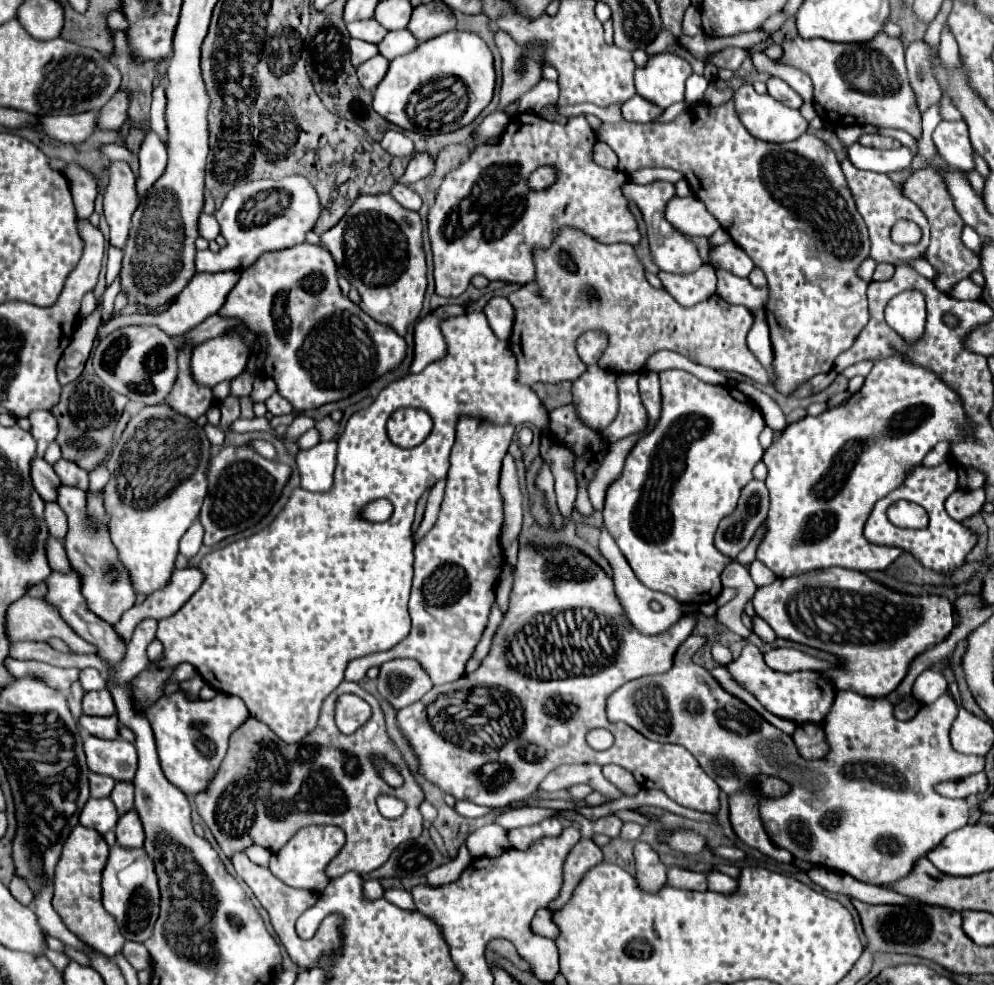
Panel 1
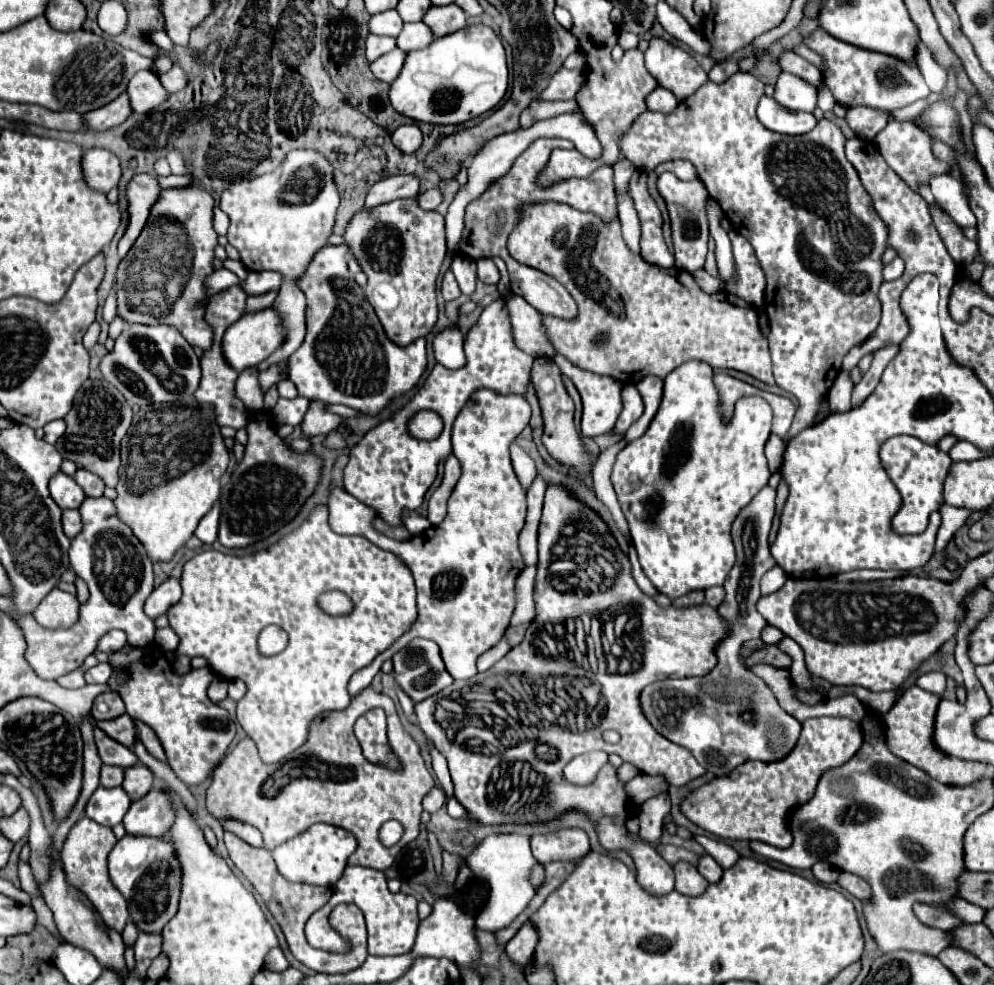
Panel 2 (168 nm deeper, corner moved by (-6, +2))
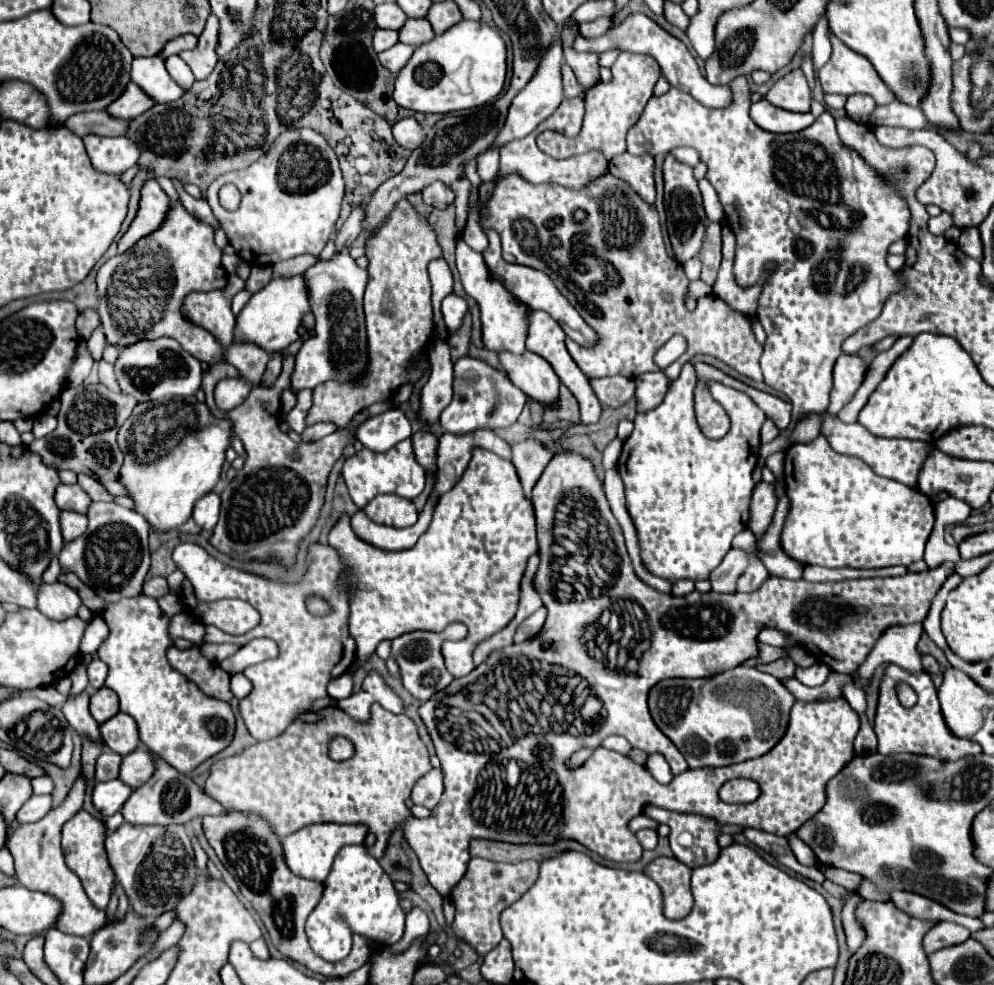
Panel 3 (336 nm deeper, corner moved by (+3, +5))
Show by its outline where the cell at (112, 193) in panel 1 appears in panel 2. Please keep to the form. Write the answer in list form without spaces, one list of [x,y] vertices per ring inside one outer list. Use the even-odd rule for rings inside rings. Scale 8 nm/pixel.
[[[137,174],[127,186],[127,200],[129,200],[129,226],[123,238],[119,240],[119,256],[125,258],[133,242],[139,238],[145,222],[149,220],[149,208],[157,202],[161,194],[161,186],[155,176],[151,174]]]

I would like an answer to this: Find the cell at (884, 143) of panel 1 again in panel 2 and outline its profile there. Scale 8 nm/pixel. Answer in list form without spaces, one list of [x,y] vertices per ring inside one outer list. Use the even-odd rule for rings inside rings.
[[[889,122],[881,134],[873,140],[879,152],[883,154],[885,162],[907,182],[907,186],[915,192],[919,192],[921,186],[929,186],[931,176],[935,174],[949,174],[951,168],[947,162],[941,162],[931,150],[930,139],[923,130],[919,130],[912,122]],[[905,176],[917,176],[917,178],[905,178]],[[929,176],[929,178],[927,178]]]

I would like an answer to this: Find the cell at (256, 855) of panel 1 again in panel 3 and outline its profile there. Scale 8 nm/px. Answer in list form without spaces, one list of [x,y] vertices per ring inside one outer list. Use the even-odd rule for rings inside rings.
[[[158,755],[154,757],[154,761],[156,761],[154,775],[142,787],[134,789],[128,801],[124,803],[120,811],[124,815],[124,821],[128,821],[130,825],[174,825],[174,823],[188,823],[196,815],[218,817],[226,813],[226,809],[220,803],[216,803],[212,797],[208,797],[190,777],[178,773]]]

